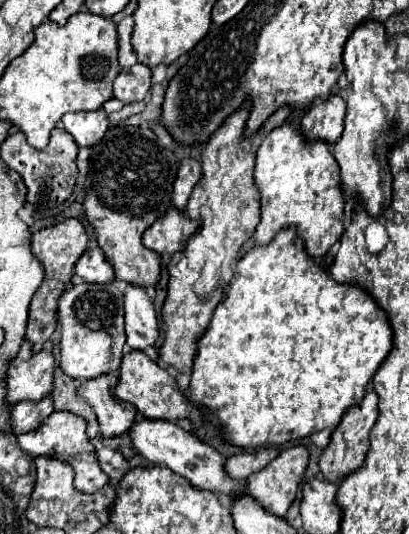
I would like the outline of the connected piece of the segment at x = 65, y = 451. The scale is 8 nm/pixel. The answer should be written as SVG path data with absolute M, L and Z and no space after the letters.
M56 410L48 418L44 418L44 422L40 422L40 426L34 432L20 434L18 436L18 444L20 444L20 448L24 452L30 452L32 456L54 456L54 458L70 462L72 468L76 470L74 486L80 492L90 494L90 492L100 490L104 484L108 484L108 476L104 474L104 470L98 464L98 458L96 458L96 452L94 452L94 444L90 442L88 434L86 434L86 420L82 416L78 416L78 414Z

